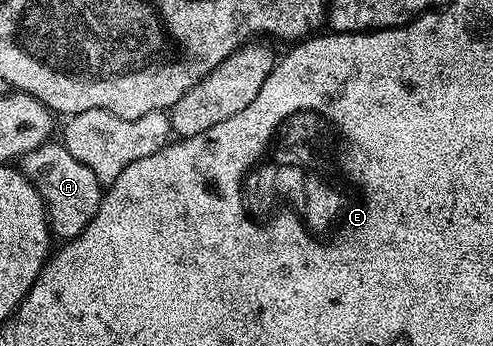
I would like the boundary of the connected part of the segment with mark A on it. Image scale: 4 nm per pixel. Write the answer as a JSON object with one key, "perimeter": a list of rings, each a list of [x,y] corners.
{"perimeter":[[[48,140],[42,147],[30,151],[22,159],[22,171],[34,183],[38,195],[44,200],[44,208],[48,211],[48,224],[55,236],[60,239],[71,239],[82,235],[94,219],[100,206],[102,186],[100,181],[86,167],[86,163],[78,163],[70,151],[66,151],[63,143]]]}

